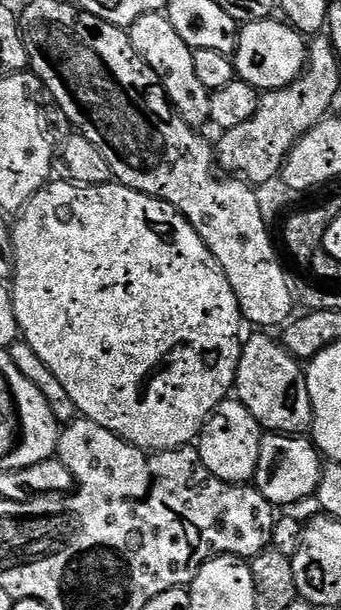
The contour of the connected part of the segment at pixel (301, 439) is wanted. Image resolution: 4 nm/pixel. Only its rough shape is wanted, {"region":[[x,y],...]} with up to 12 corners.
{"region":[[267,432],[252,484],[270,505],[317,494],[309,436]]}

